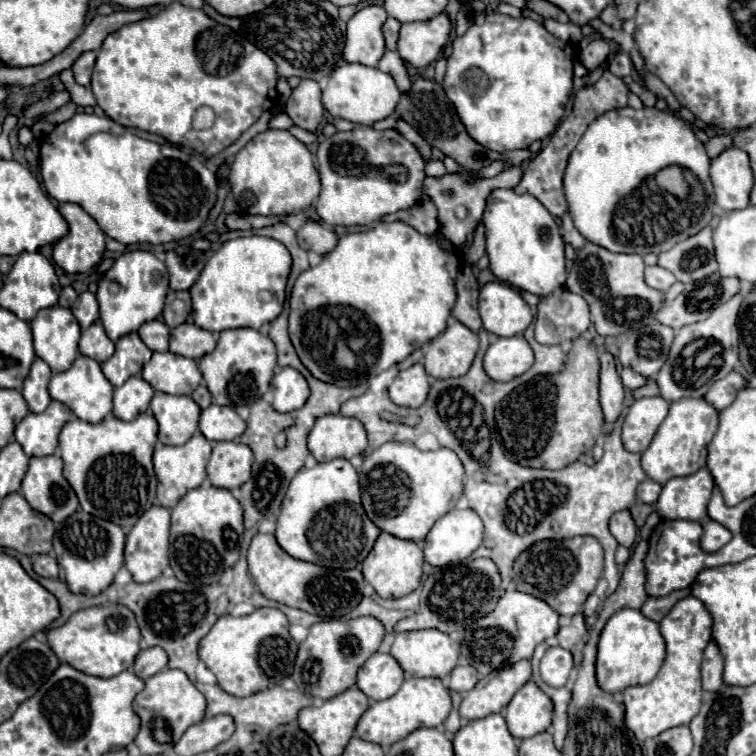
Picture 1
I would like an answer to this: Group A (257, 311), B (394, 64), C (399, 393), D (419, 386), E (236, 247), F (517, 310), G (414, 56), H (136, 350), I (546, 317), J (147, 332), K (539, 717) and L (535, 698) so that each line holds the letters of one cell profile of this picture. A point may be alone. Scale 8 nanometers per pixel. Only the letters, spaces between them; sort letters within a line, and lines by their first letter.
A E
B
C D
F
G
H
I
J
K L

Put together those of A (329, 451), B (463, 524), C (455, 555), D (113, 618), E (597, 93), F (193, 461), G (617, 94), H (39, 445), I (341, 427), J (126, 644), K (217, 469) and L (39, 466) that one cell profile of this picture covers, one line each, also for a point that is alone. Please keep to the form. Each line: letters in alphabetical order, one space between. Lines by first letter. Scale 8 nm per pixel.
A I
B C
D J
E G
F
H
K
L

